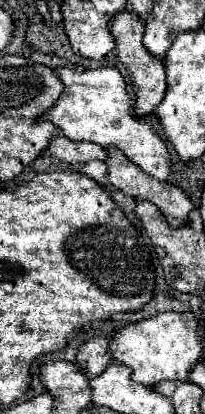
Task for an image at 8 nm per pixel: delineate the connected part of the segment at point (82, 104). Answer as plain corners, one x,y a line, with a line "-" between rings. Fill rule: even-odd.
58,68
58,78
64,84
64,92
52,110
46,110
40,118
50,120
66,138
94,142
100,146
116,146
126,158
132,158
146,174
156,180
170,180
170,152
166,142
154,132
154,128
130,114
130,96
124,90
124,78
118,68
84,70
82,74
70,68

